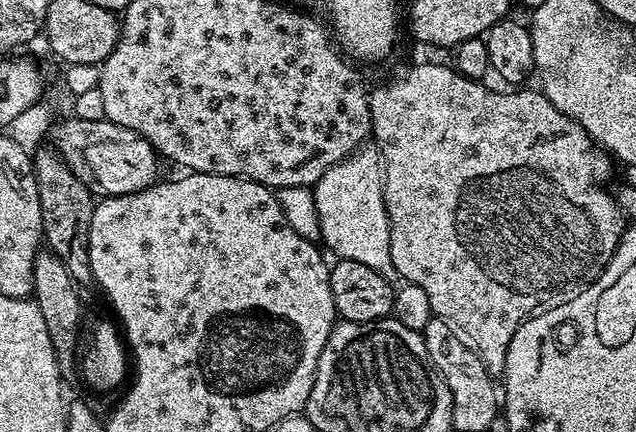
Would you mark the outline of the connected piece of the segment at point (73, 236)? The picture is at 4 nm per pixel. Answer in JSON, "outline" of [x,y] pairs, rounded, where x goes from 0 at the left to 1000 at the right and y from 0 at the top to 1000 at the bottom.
{"outline":[[[77,336],[63,338],[52,359],[52,398],[61,438],[61,475],[68,493],[68,563],[97,606],[116,650],[145,648],[143,595],[140,593],[140,542],[143,502],[149,477],[148,444],[99,373],[88,345]]]}

